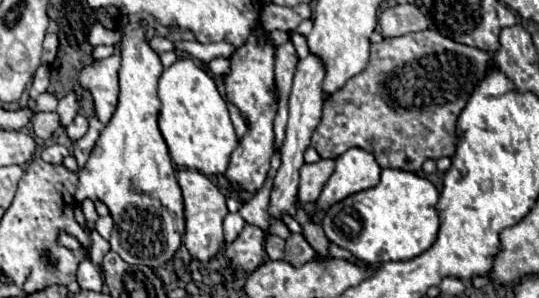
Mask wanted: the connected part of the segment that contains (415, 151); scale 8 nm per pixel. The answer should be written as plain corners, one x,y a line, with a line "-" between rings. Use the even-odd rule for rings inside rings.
426,29
418,33
408,33
404,37
384,39
382,43
370,45
370,63
368,67
352,77
344,89
330,95
324,101
324,115
320,125
312,135
312,147
320,151
324,159
336,159
350,147
360,147
370,151
380,167
406,169
418,173
426,159
452,157
458,145
456,121
468,103
474,87
486,77
494,67
494,59
476,47
456,43
438,31
-
464,59
466,59
466,93
464,93

